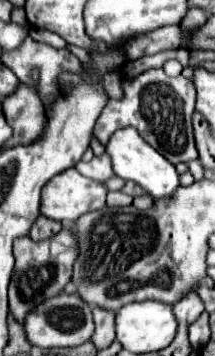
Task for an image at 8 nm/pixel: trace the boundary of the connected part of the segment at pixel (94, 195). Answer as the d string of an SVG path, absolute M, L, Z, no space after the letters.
M72 167L54 175L42 187L40 213L68 225L84 213L102 209L106 205L106 193L108 189L102 183L80 175Z

